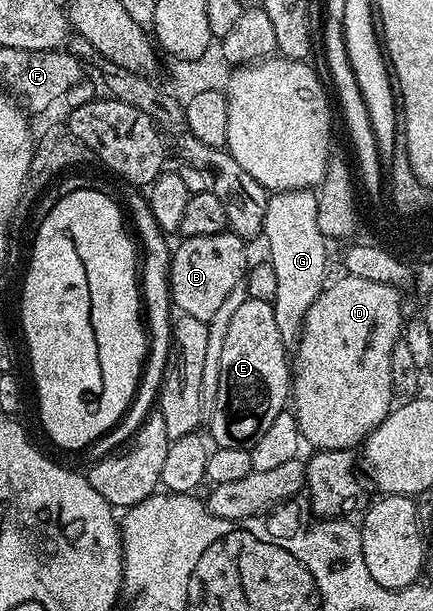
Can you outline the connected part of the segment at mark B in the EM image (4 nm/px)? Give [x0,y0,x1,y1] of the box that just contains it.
[171,230,249,321]

